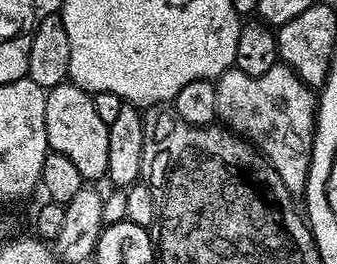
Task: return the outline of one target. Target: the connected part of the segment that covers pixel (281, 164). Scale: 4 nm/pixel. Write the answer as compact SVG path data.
M276 64L269 72L252 78L236 68L229 69L216 79L217 88L217 116L228 129L242 138L253 143L261 155L279 172L279 180L287 188L287 192L294 196L304 195L307 184L307 172L311 164L311 144L317 121L317 104L314 91L307 84L293 74L291 67Z

